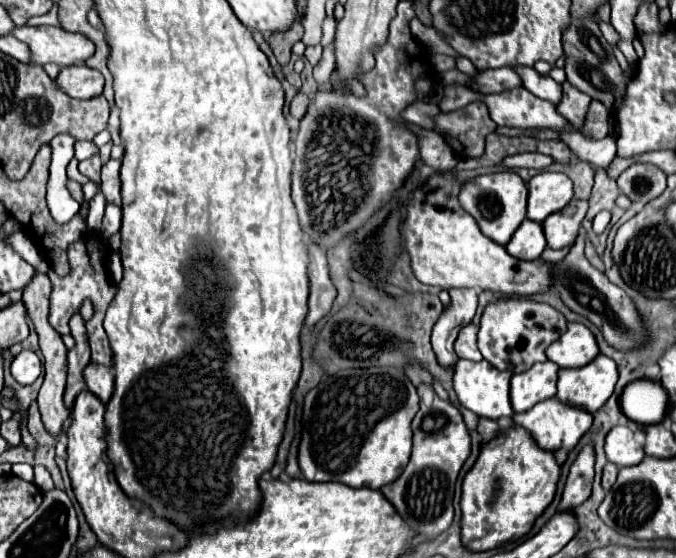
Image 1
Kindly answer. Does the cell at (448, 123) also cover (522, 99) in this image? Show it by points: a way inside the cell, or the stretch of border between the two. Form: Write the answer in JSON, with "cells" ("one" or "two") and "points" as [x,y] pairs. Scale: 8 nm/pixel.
{"cells":"two","points":[[483,102],[485,102],[485,104],[487,105],[491,120],[493,120],[493,122],[495,122],[495,124],[497,124],[498,127]]}

